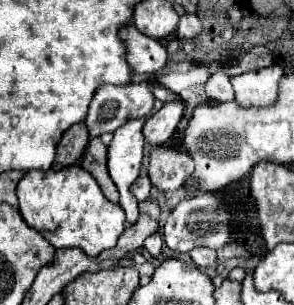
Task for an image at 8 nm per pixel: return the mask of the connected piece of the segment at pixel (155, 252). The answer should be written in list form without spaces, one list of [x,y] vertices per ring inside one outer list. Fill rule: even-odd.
[[[153,234],[145,240],[145,250],[153,256],[153,258],[159,258],[161,256],[161,246],[163,246],[163,240],[159,234]]]

